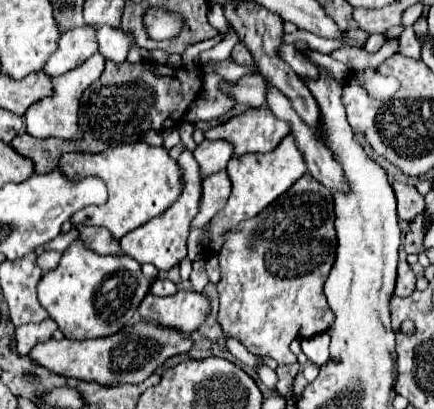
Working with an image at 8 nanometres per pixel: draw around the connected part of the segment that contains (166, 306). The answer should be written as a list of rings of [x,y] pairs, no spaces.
[[[177,290],[175,294],[163,296],[163,298],[147,294],[143,298],[141,306],[139,306],[139,314],[141,314],[143,320],[163,324],[163,326],[175,326],[177,330],[183,330],[183,332],[189,332],[189,334],[203,326],[209,312],[211,312],[211,300],[207,298],[207,294],[195,292],[195,290]]]

